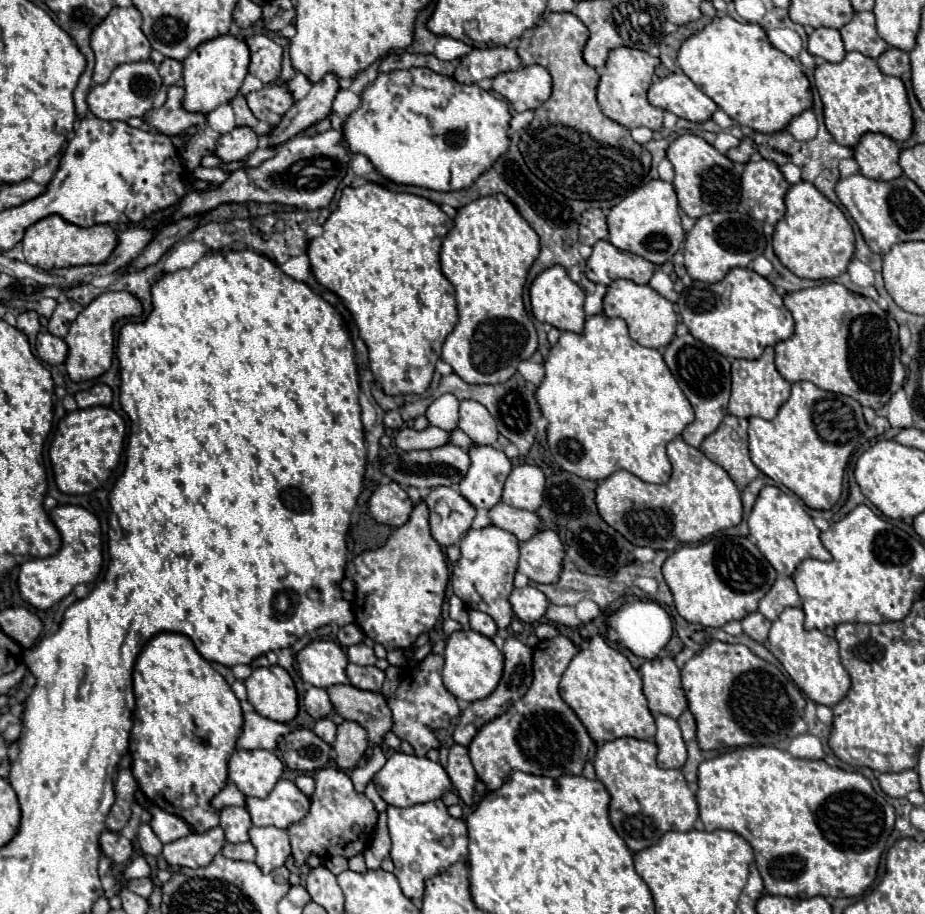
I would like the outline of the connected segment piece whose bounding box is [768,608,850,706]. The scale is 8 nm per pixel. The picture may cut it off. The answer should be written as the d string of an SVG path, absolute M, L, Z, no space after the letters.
M786 608L768 634L768 648L786 668L792 681L810 700L824 706L834 706L850 688L850 676L844 670L838 654L838 642L820 630L804 630L802 608Z

